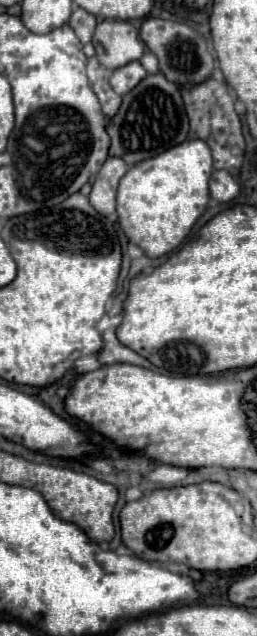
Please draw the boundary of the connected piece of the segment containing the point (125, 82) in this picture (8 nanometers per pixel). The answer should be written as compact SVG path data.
M138 60L116 68L112 72L112 90L118 92L120 96L124 96L126 92L130 92L140 80L144 80L148 76L148 72L142 68L142 64Z

